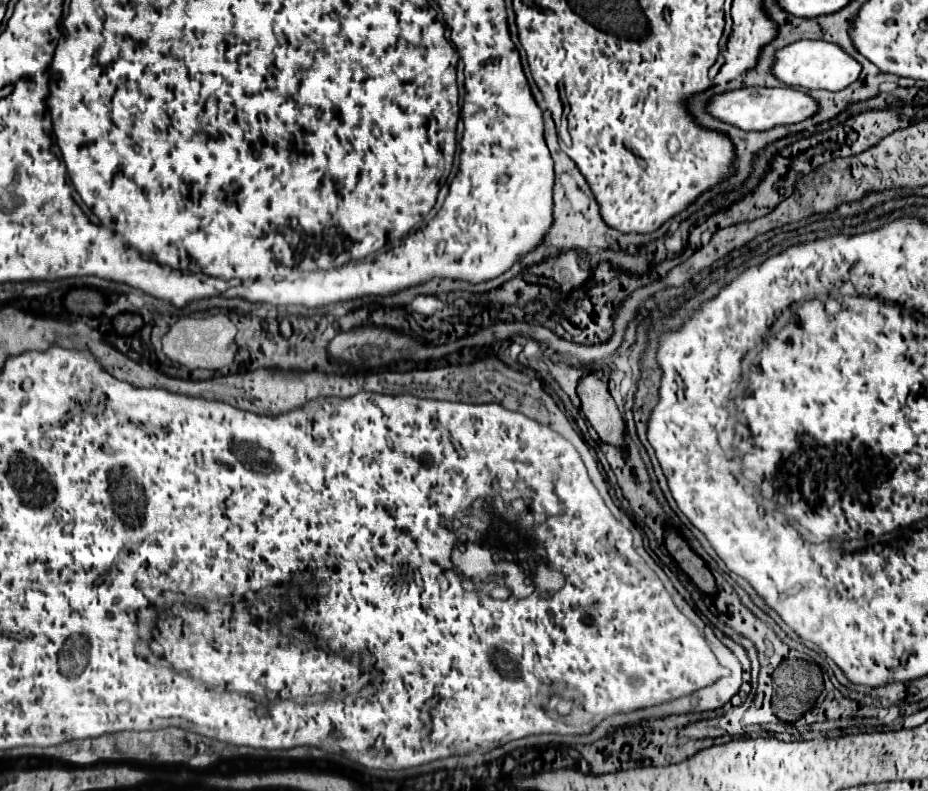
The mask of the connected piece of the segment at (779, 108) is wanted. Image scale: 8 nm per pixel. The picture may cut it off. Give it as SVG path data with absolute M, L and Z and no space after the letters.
M740 88L722 94L714 94L708 104L706 112L724 124L732 124L740 130L768 130L774 126L788 126L802 122L814 116L818 104L804 92L794 88Z

